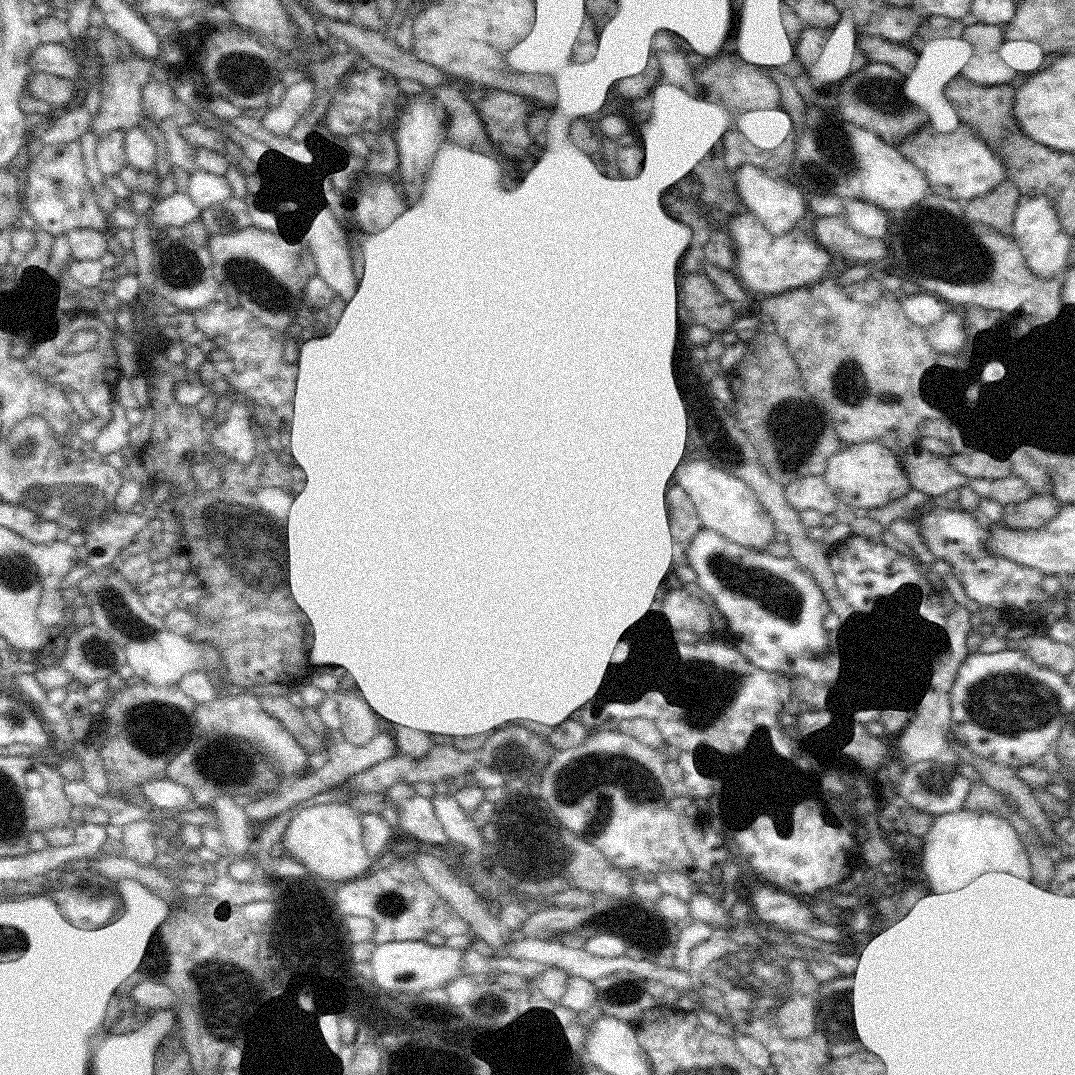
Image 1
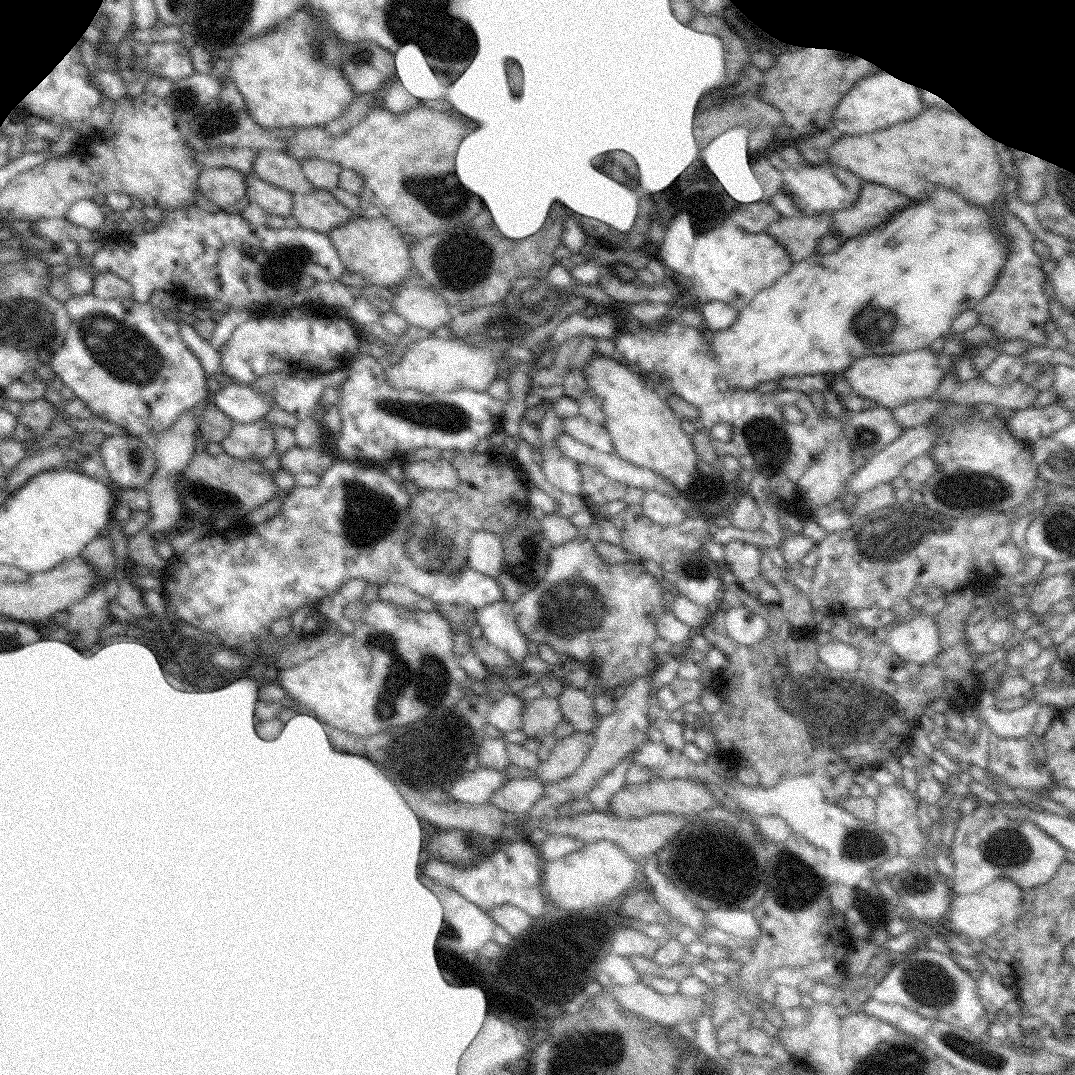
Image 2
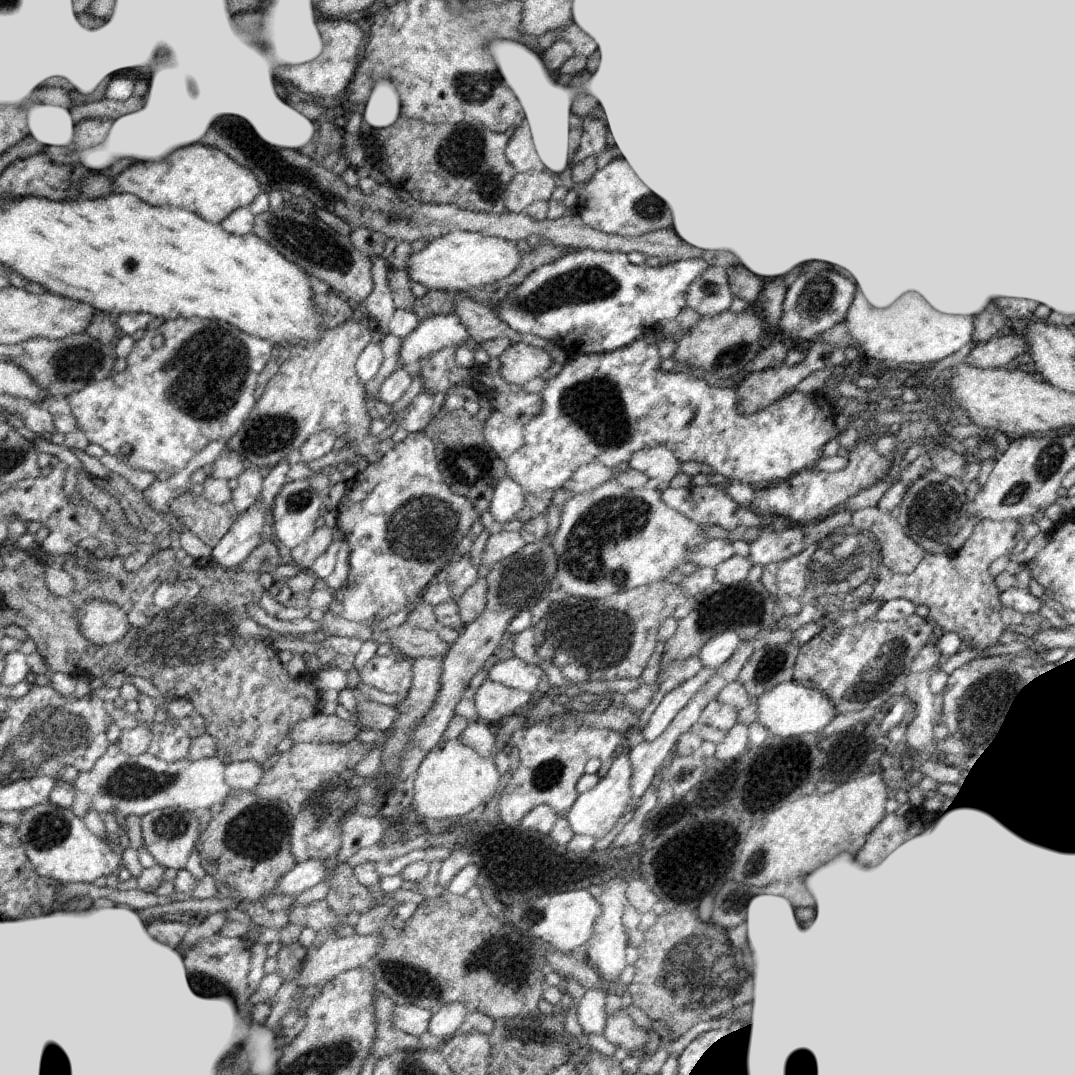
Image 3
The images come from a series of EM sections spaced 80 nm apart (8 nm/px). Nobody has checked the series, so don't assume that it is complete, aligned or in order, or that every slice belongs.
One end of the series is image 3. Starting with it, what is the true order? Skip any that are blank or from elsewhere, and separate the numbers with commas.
3, 1, 2

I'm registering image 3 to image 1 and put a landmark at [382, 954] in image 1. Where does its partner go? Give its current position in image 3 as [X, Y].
[577, 816]

